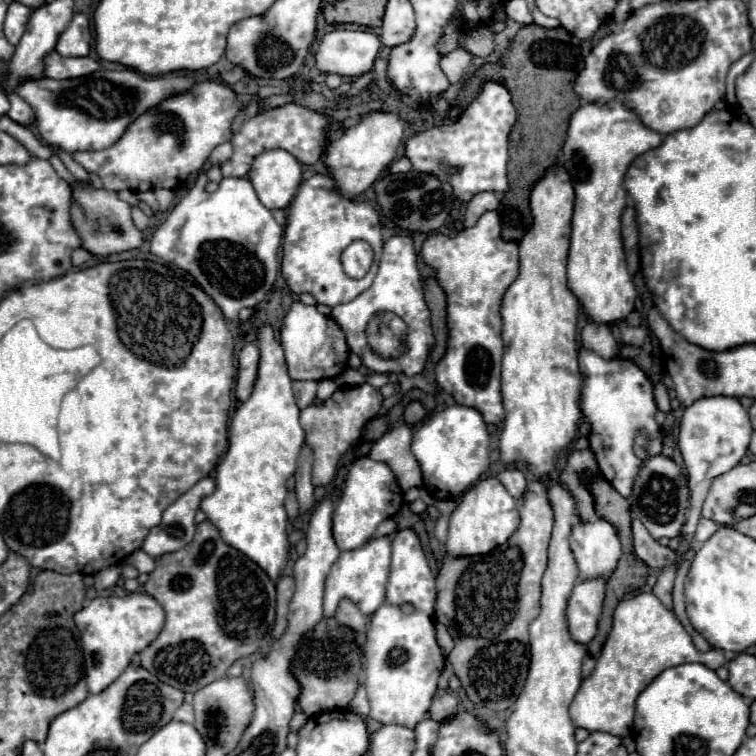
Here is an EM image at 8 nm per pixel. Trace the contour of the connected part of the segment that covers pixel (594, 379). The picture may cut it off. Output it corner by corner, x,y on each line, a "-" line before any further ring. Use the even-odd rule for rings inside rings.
581,347
579,349
579,367
583,373
583,399
581,409
585,419
591,425
589,445
597,457
599,469
603,477
623,495
631,495
633,481
641,469
641,459
633,453
631,441
635,437
635,429
647,429
649,445
647,455
655,457
661,453
663,431
655,421
655,399
653,399
653,383
631,359
613,357
603,359
597,353

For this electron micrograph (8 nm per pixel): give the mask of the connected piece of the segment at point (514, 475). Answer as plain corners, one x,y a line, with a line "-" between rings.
505,469
505,471
501,471
501,473
497,475
497,479
505,485
505,489
507,489
515,499
519,499
519,497
523,495
525,487
527,487
527,479
525,479
525,475
523,475
519,469

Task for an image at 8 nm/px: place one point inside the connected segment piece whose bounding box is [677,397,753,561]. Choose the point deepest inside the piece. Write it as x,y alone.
714,433

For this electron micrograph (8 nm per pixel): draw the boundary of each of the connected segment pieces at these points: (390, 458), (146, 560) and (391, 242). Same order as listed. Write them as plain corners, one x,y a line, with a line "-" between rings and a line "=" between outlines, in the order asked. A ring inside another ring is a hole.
399,425
387,431
381,441
375,441
369,451
371,459
383,461
393,469
403,491
409,491
411,487
423,489
421,467
411,453
411,437
413,429
409,425
=
143,549
133,551
125,561
131,563
131,565
135,565
139,569
139,573
151,573
155,569
155,559
147,557
147,553
143,553
=
393,235
391,239
385,241
381,263
379,263
379,273
377,273
373,285
367,291
363,291
359,297
355,297
353,301
335,305
331,309
331,317
335,317
335,321
339,321
341,329
347,333
347,345
349,345
351,353
359,355
365,367
369,367
375,373
405,373
405,375
421,373
423,365
427,361
427,355
429,355
431,347
435,345
429,315
431,313
429,313
429,307
423,297
423,281
421,281
419,267
417,267
415,243
411,237
405,237
405,235
-
385,311
399,315
407,323
407,339
405,339
407,351
399,359
385,359
385,357
377,355
367,345
367,337
363,337
363,331
365,331
369,319
375,313
385,313

